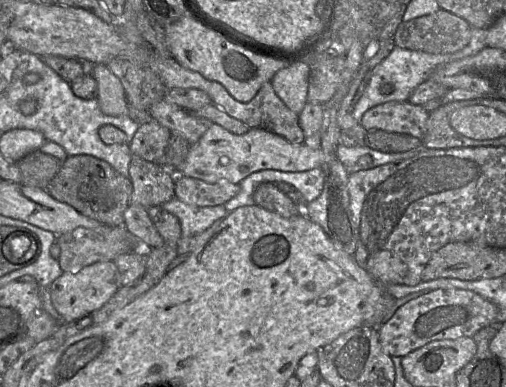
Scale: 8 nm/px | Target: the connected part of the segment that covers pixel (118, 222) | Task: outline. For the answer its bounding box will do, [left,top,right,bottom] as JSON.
[47,155,132,226]

